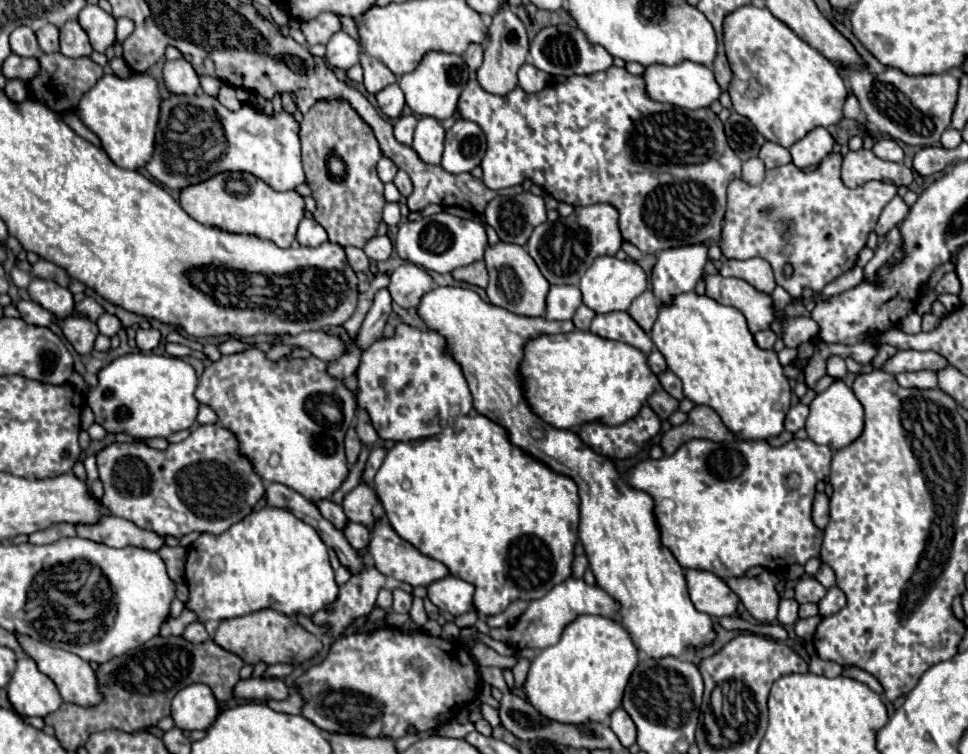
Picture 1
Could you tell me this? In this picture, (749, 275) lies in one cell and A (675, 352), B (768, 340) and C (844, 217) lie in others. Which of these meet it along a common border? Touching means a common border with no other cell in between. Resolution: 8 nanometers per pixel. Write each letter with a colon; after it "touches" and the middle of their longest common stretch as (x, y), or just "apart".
A: apart
B: apart
C: touches (763, 259)

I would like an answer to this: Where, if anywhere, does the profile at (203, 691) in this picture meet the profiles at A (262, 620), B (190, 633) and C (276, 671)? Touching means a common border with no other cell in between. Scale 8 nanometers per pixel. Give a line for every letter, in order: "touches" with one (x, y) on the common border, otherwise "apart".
A: apart
B: apart
C: apart

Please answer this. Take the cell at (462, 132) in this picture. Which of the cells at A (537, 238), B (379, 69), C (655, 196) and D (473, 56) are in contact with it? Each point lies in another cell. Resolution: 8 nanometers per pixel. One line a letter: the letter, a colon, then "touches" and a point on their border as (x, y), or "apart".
A: apart
B: apart
C: touches (481, 131)
D: apart

